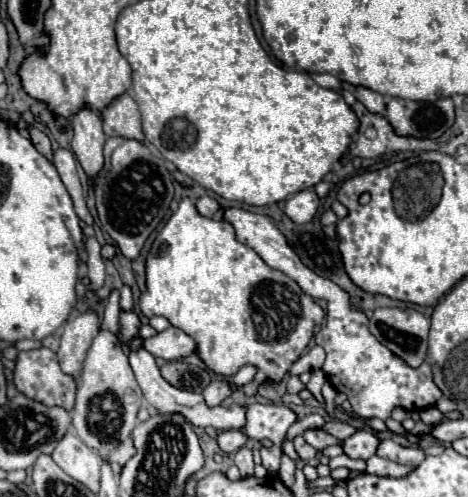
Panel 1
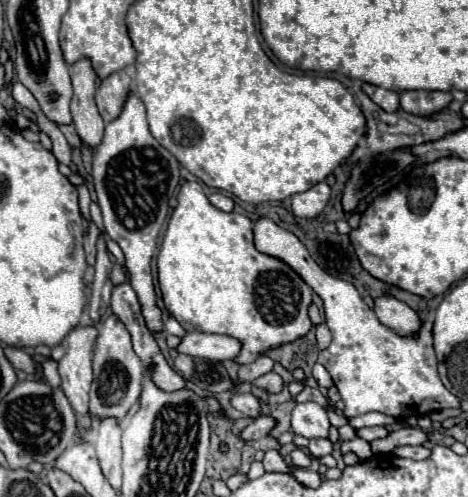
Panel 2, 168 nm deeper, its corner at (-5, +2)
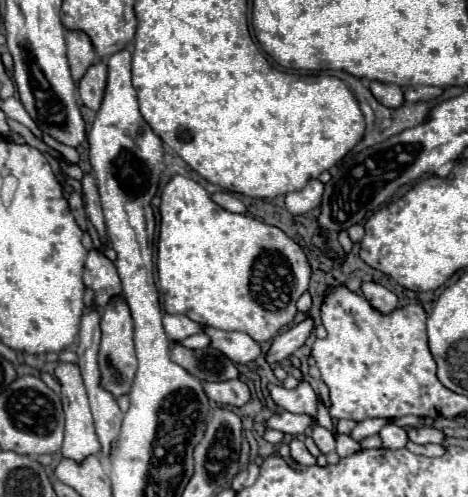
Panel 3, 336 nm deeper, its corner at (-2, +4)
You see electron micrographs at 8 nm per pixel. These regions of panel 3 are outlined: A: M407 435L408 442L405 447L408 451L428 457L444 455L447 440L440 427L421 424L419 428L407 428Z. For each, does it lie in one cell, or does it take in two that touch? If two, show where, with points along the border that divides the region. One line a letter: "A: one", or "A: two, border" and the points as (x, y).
A: two, border (408, 441), (414, 441), (419, 444), (426, 444), (428, 442), (442, 442), (444, 444)

